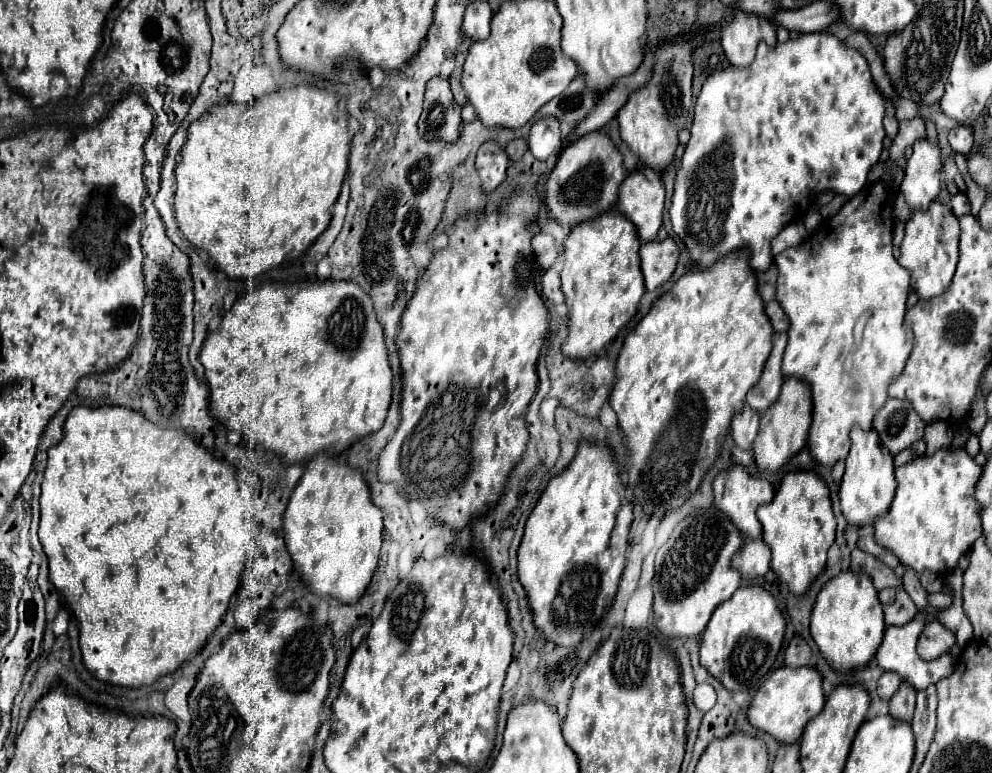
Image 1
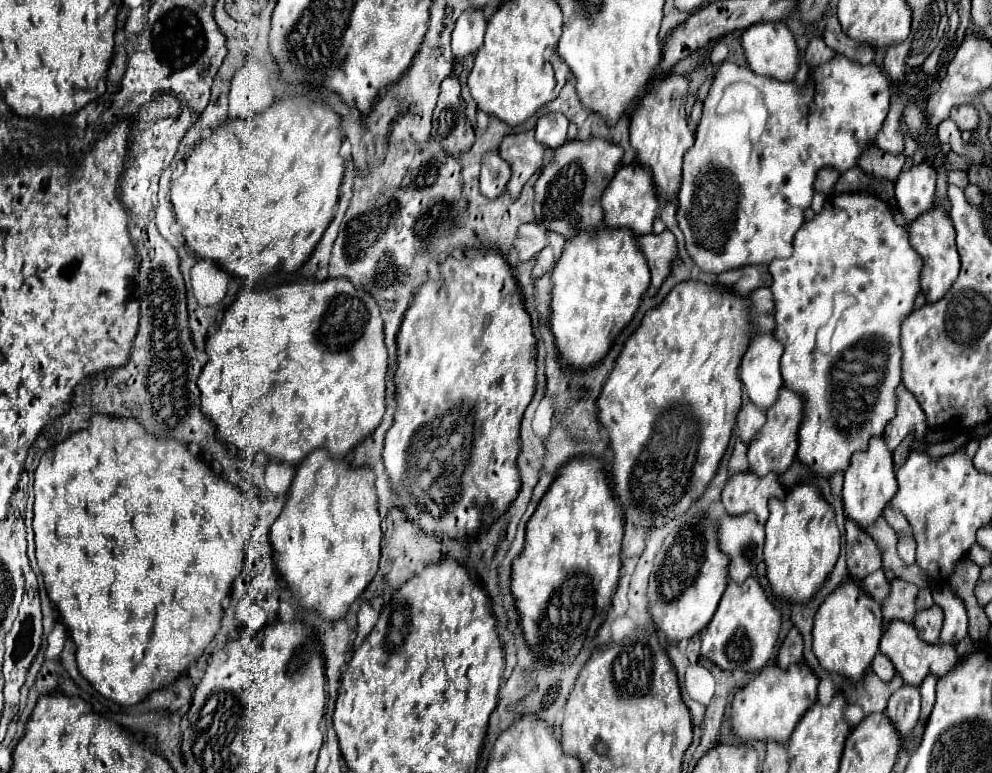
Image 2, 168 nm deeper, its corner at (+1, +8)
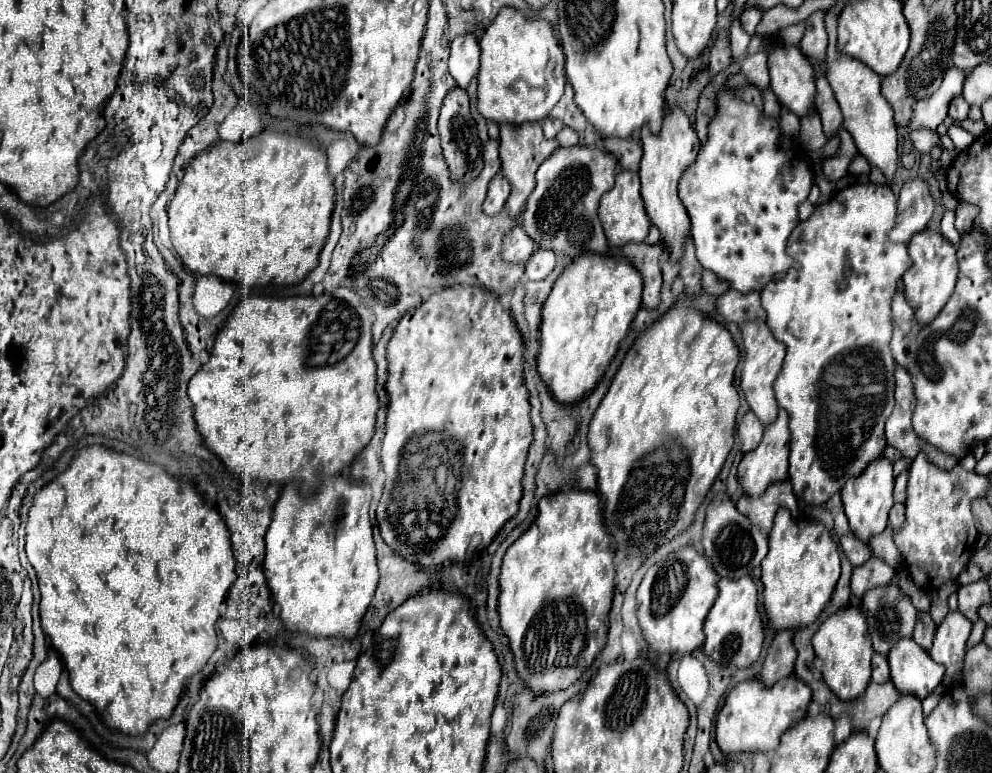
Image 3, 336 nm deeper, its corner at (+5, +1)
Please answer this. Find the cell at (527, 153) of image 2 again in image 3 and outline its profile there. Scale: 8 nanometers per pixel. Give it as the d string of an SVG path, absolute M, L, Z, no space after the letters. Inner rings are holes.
M528 122L522 126L510 126L510 124L502 124L500 126L500 162L502 162L502 176L510 182L512 192L506 200L506 210L510 214L510 218L518 218L526 198L530 196L530 192L534 190L534 174L538 170L538 166L558 148L558 140L556 138L544 138L542 132L542 122Z

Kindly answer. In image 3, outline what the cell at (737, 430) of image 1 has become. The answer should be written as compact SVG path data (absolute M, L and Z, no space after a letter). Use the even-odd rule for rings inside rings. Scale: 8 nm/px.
M748 410L748 412L742 416L740 424L738 424L738 438L740 438L740 442L742 442L742 452L754 450L754 448L760 444L762 434L764 434L762 422L758 420L758 416L756 416L752 410Z

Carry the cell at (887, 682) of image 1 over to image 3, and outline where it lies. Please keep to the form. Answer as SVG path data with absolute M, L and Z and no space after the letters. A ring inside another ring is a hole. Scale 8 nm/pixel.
M874 654L874 658L872 658L872 682L888 682L888 680L890 680L888 658L882 654Z

